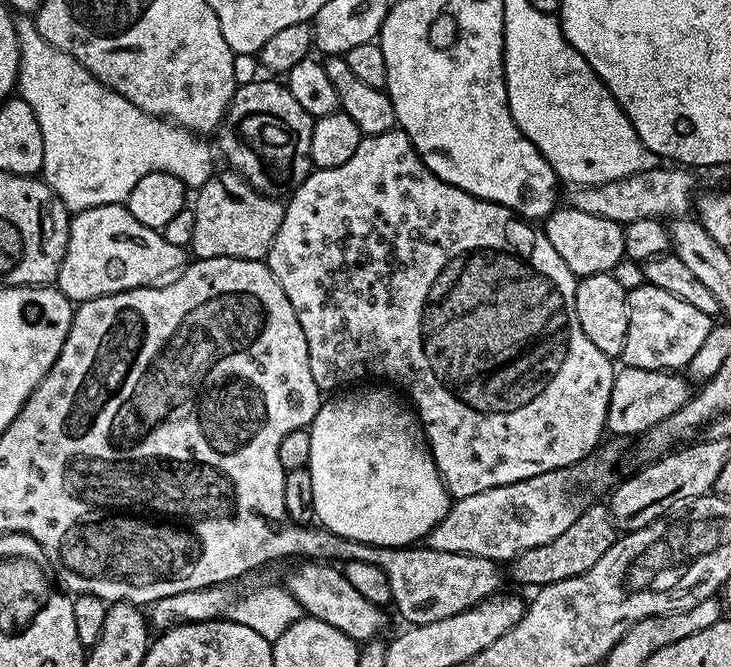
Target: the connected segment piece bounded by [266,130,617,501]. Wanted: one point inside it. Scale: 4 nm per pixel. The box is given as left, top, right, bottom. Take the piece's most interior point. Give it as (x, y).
(391, 271)

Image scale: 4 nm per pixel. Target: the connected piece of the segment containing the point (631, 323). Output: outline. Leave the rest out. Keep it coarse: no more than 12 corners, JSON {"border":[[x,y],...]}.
{"border":[[645,282],[628,293],[622,360],[684,370],[713,317]]}

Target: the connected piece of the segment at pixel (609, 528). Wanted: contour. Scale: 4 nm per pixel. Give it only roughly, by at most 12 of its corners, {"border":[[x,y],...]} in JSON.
{"border":[[607,503],[511,561],[520,584],[586,574],[618,539]]}

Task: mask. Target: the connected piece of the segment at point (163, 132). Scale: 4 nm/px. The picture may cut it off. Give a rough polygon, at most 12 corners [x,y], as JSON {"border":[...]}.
{"border":[[15,17],[19,99],[69,213],[146,174],[198,190],[207,139],[144,112]]}

